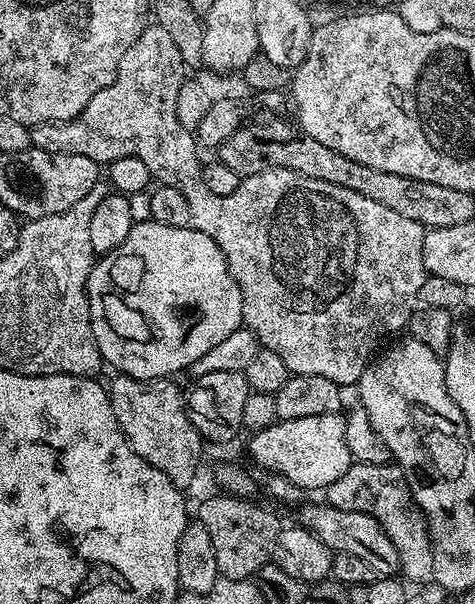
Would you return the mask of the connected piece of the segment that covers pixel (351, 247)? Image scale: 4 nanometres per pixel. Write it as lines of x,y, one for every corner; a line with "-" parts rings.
155,24
145,26
142,36
138,36
138,40
134,40
134,44
130,44
126,56
122,56
122,60
118,64
118,72
112,83
106,88
102,88
102,92
98,92
98,96
94,96
94,100
90,100
90,104
86,104
86,108
82,108
82,112
77,118
71,118
68,122
47,122
41,126
31,127
33,147
42,152
86,156
86,160
94,160
101,164
122,160
122,156
138,156
138,160
142,160
142,164
146,164
146,168
150,168
153,179
159,185
178,188
178,192
182,192
182,196
186,196
186,204
190,204
192,229
210,236
210,240
214,240
214,244
218,244
228,265
228,271
231,272
232,279
236,281
244,297
242,300
243,325
256,334
261,347
275,352
293,375
326,376
340,387
357,385
362,372
368,363
373,361
374,355
377,353
376,345
379,344
380,338
386,337
387,334
398,333
403,326
405,329
412,321
413,313
418,306
416,301
418,288
422,288
426,277
422,260
425,227
402,216
399,212
394,212
394,208
386,208
386,204
380,204
378,200
370,200
370,196
362,196
362,192
354,192
350,188
330,184
326,180
314,180
310,176
302,176
298,170
287,170
286,168
263,170
257,174
241,177
238,196
214,196
214,192
210,192
210,188
206,188
204,166
202,161
200,162
199,152
201,153
201,151
198,149
197,139
194,137
193,131
182,128
182,124
178,124
176,105
178,104
178,88
182,88
182,84
186,80
184,70
186,70
186,64
182,60
182,52
178,52
174,39
166,33
166,28

